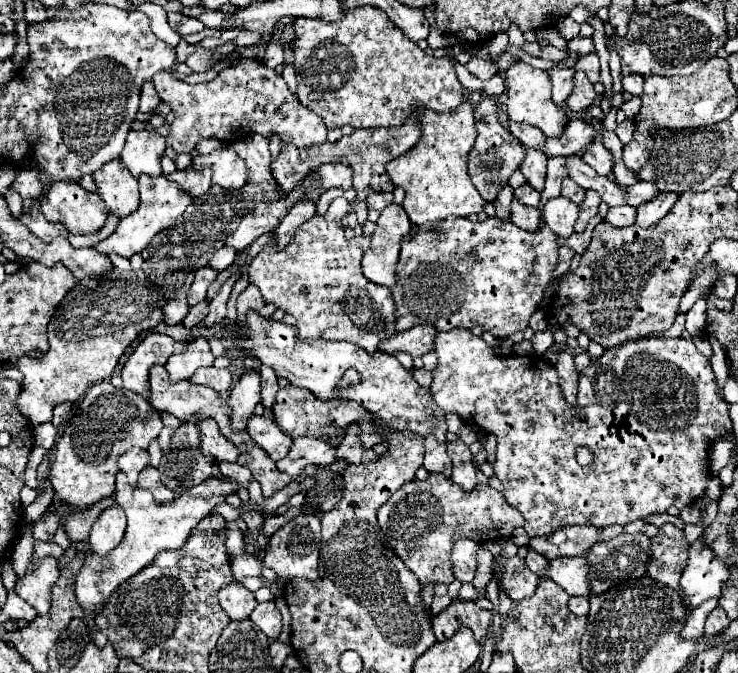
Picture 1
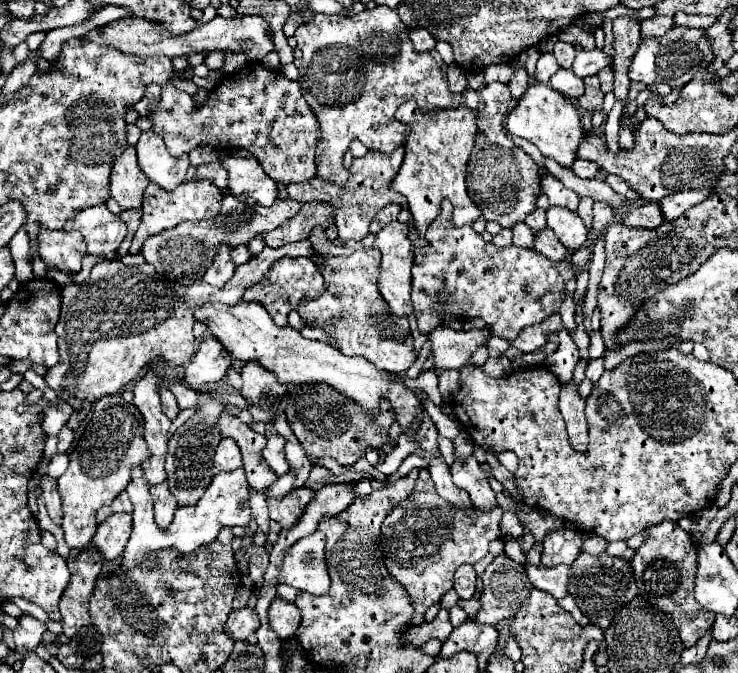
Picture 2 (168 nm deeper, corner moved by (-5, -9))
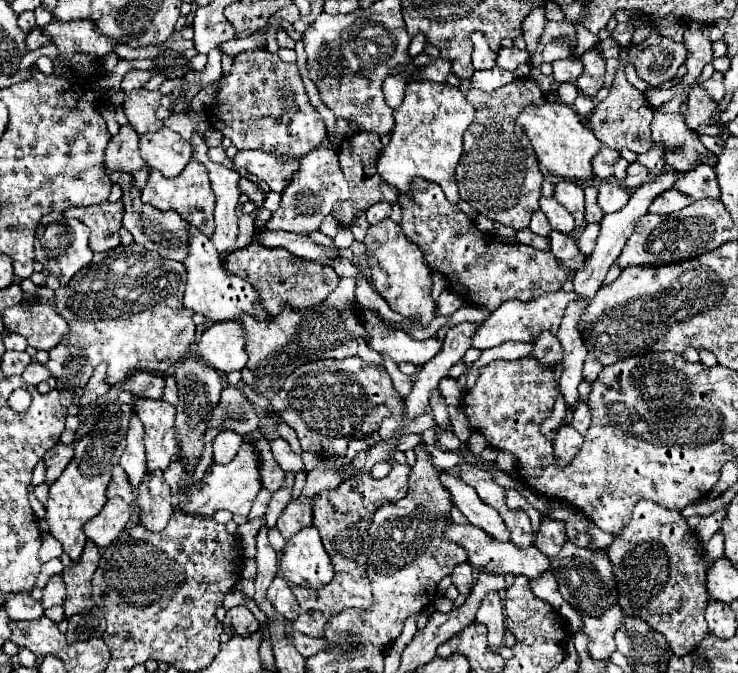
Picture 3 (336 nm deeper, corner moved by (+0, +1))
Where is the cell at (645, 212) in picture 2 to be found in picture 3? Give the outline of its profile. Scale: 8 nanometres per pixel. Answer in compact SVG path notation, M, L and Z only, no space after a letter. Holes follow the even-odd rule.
M669 189L665 193L661 193L649 207L649 213L657 213L657 215L669 215L675 211L681 211L683 207L691 205L695 199L687 197L685 193L679 193L677 189Z

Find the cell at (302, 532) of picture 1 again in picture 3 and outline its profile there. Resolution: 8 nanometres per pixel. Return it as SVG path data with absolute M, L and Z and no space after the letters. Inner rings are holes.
M311 525L291 537L279 557L281 575L293 585L321 589L333 579L333 565L323 549L319 531Z

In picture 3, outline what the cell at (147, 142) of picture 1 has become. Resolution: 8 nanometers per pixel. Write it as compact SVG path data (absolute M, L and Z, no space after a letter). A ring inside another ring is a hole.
M167 127L141 135L141 157L151 169L159 169L167 179L179 175L191 161L191 155L191 143Z

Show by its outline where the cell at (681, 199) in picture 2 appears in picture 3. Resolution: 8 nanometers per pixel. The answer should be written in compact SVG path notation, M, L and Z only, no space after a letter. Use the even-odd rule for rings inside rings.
M697 165L693 171L685 173L675 183L675 189L693 199L719 199L719 183L715 181L715 169L711 169L709 165Z

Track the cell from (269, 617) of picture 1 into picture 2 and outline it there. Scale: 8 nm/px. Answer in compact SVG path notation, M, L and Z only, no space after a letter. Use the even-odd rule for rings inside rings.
M274 599L268 609L268 621L278 639L286 641L288 637L294 635L300 623L300 611L294 607L294 603L288 603L284 599Z

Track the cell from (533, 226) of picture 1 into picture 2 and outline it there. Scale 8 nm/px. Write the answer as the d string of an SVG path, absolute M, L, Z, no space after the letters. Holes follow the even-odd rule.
M550 227L534 233L534 249L538 253L546 255L548 259L556 259L556 261L562 261L568 257L568 249L556 239L556 235Z

